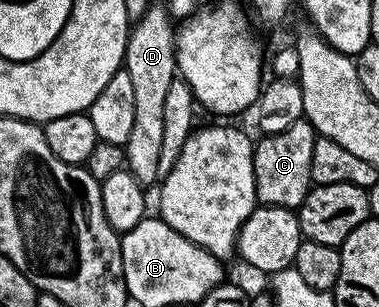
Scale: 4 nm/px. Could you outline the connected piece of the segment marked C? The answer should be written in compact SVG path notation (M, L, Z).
M307 120L296 121L287 131L266 133L253 147L253 174L257 188L257 200L262 206L274 205L298 210L309 193L311 182L311 151L319 140L319 134Z

